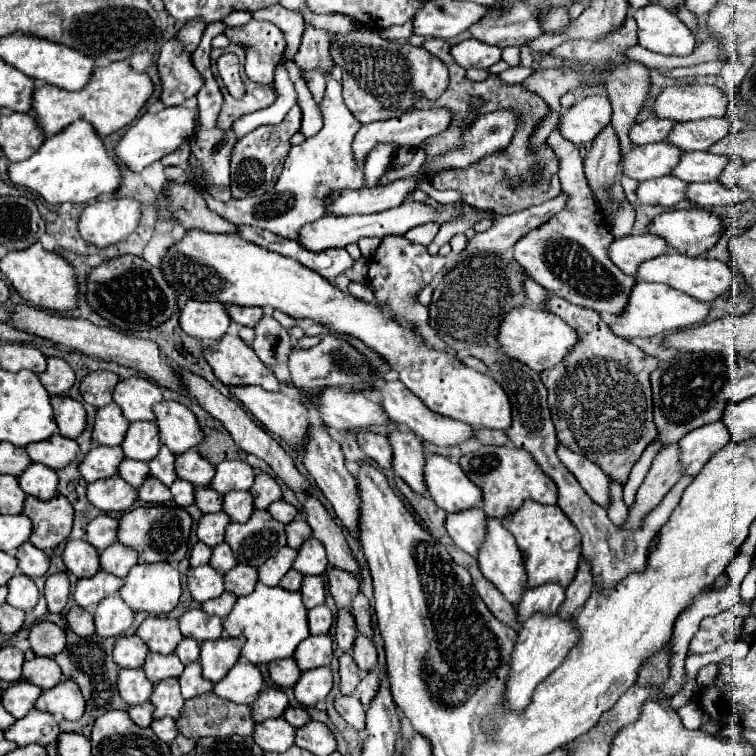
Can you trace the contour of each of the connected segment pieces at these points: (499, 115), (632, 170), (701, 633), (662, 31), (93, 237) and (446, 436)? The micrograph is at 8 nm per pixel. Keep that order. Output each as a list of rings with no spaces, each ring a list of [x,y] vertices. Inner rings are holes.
[[[511,110],[483,114],[475,120],[471,130],[463,136],[463,146],[441,154],[429,164],[429,170],[439,168],[467,168],[479,158],[505,150],[517,128],[517,114]]]
[[[655,142],[645,146],[635,146],[631,152],[621,154],[619,172],[631,176],[633,180],[649,180],[667,176],[671,168],[679,162],[683,150],[667,142]]]
[[[723,612],[719,616],[709,616],[701,622],[699,630],[689,642],[689,654],[703,654],[713,652],[725,642],[733,642],[733,638],[741,636],[743,628],[743,616],[737,616],[729,620],[729,612]]]
[[[647,4],[645,8],[631,12],[631,16],[639,28],[639,46],[667,56],[687,56],[693,52],[695,36],[669,10],[657,4]]]
[[[111,198],[109,202],[95,202],[91,206],[87,206],[79,218],[79,224],[77,224],[77,230],[79,230],[79,236],[97,246],[97,248],[107,248],[111,244],[117,244],[121,240],[125,240],[139,224],[139,218],[141,218],[141,204],[137,200],[131,200],[131,198]]]
[[[385,380],[383,384],[375,386],[375,390],[381,392],[381,406],[387,412],[389,420],[393,424],[405,424],[409,430],[413,430],[419,438],[433,442],[437,446],[459,446],[465,440],[471,440],[471,426],[447,416],[441,416],[437,412],[431,412],[419,398],[413,396],[413,392],[409,392],[407,388],[403,388],[403,384],[399,380]]]

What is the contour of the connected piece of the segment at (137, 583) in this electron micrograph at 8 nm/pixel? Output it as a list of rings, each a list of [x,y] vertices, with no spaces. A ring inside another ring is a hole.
[[[139,562],[127,574],[125,586],[123,586],[123,590],[119,594],[129,604],[129,608],[135,610],[135,612],[143,610],[147,614],[167,614],[167,612],[171,612],[179,604],[179,596],[181,596],[179,570],[173,568],[167,562],[155,562],[155,564]]]

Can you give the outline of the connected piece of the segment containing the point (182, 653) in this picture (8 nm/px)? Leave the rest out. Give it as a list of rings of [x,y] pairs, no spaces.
[[[183,638],[175,650],[175,654],[179,656],[179,660],[183,660],[185,666],[199,660],[199,652],[201,652],[201,644],[197,640],[191,640],[191,638]]]

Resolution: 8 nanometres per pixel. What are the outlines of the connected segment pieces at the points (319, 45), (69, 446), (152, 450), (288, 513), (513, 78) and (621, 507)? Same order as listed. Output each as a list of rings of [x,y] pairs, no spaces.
[[[311,26],[305,28],[299,52],[295,54],[295,64],[307,74],[313,68],[319,68],[323,74],[333,70],[333,60],[329,56],[329,38],[325,30],[313,30]]]
[[[55,434],[43,444],[27,446],[27,452],[33,462],[41,462],[53,470],[59,470],[75,460],[75,456],[79,452],[79,444],[71,438]]]
[[[133,422],[121,446],[123,446],[125,458],[143,460],[143,462],[153,460],[161,448],[157,424],[155,422]]]
[[[285,500],[273,502],[267,510],[271,512],[271,516],[273,516],[275,520],[279,520],[279,522],[283,522],[283,524],[289,524],[289,522],[297,516],[297,508],[295,508],[293,504],[285,502]]]
[[[515,66],[515,68],[509,68],[509,70],[501,72],[499,78],[501,78],[501,82],[505,82],[505,84],[521,84],[521,82],[523,82],[527,76],[531,76],[531,74],[533,74],[533,70],[523,68],[523,66]]]
[[[609,476],[609,506],[607,516],[613,524],[621,524],[627,518],[627,504],[623,502],[623,484],[615,484]]]

